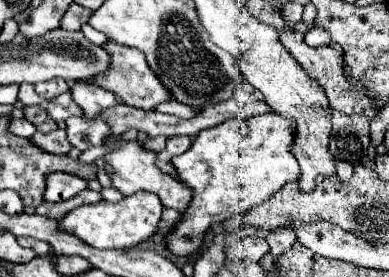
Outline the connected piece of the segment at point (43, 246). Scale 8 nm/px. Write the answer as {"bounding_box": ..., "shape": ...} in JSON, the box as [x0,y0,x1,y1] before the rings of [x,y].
{"bounding_box":[18,238,52,254],"shape":[[[18,238],[18,244],[32,248],[36,254],[48,254],[52,250],[48,246],[48,242],[40,242],[40,240],[34,240],[34,238]]]}

